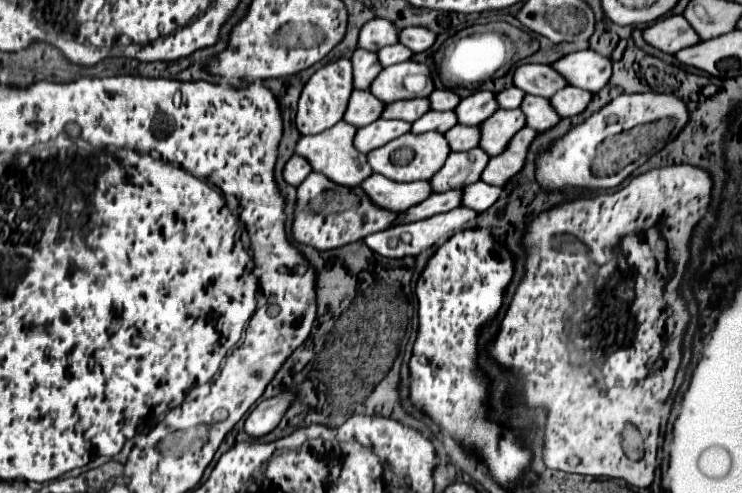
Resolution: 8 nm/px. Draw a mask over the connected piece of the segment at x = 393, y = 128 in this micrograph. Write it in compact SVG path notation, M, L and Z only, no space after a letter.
M378 119L362 129L358 129L356 137L354 137L354 145L360 153L368 153L376 147L382 147L386 143L390 143L392 139L408 133L412 127L412 123L406 121L386 121L386 119Z

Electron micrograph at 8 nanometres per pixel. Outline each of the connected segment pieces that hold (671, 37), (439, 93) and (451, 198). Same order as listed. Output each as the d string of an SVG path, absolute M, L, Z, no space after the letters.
M668 15L656 21L652 27L644 29L644 39L664 53L676 53L694 43L702 43L682 15Z
M436 89L430 95L430 105L436 111L452 111L460 103L460 95L450 91L450 89Z
M452 189L446 193L434 193L424 203L418 203L400 215L400 223L412 223L420 219L428 219L438 213L452 211L462 205L462 189Z

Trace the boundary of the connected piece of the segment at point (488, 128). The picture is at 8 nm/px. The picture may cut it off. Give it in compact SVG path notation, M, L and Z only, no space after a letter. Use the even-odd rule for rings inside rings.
M500 109L490 119L486 119L480 127L482 127L480 147L488 155L500 155L500 151L508 147L508 139L512 139L516 131L526 127L526 119L524 113L520 113L518 109L510 109L510 111Z

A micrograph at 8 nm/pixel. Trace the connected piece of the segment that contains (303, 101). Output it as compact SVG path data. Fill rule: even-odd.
M338 59L330 65L324 65L322 69L318 69L310 77L310 81L306 83L306 87L300 95L300 101L298 101L298 113L296 113L298 131L302 135L316 135L316 133L330 129L338 121L342 121L352 89L354 87L352 87L352 63L350 63L350 59Z

